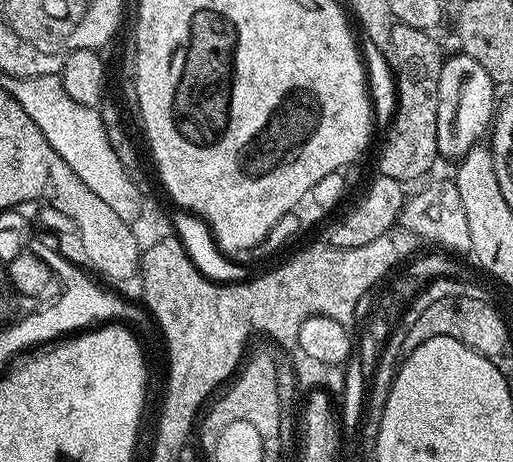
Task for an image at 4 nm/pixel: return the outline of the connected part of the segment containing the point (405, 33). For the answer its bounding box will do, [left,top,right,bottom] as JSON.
[379,23,445,182]

